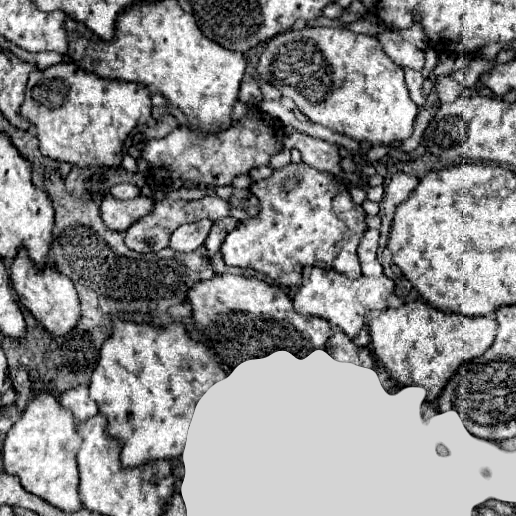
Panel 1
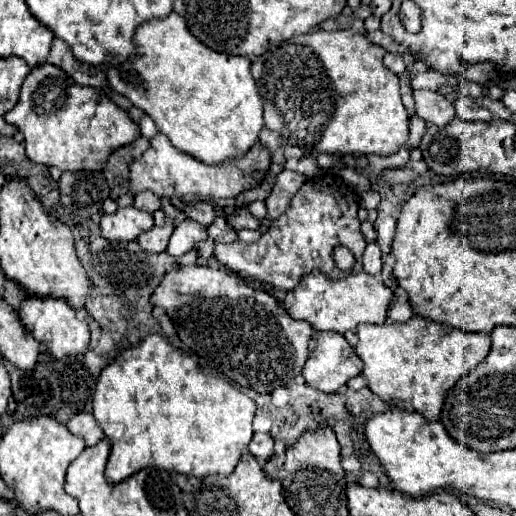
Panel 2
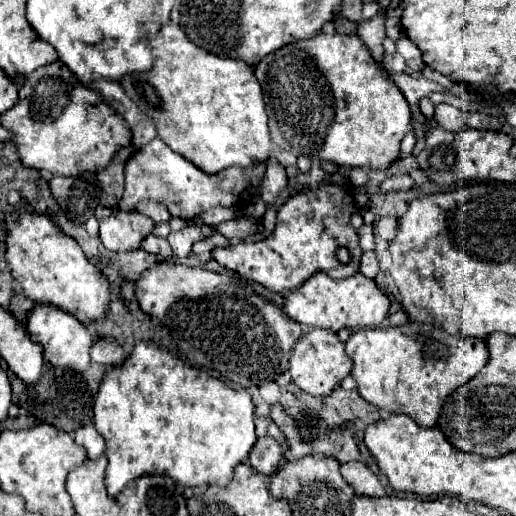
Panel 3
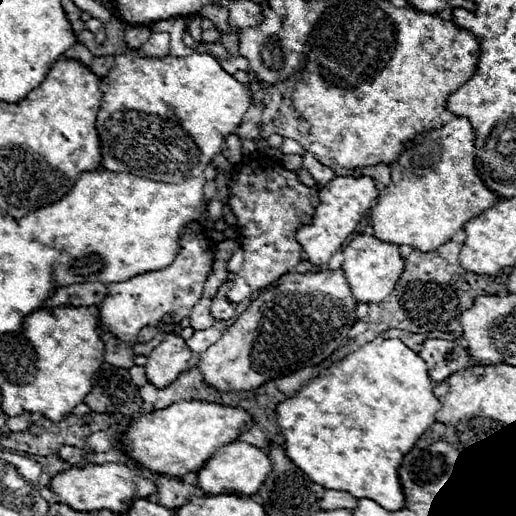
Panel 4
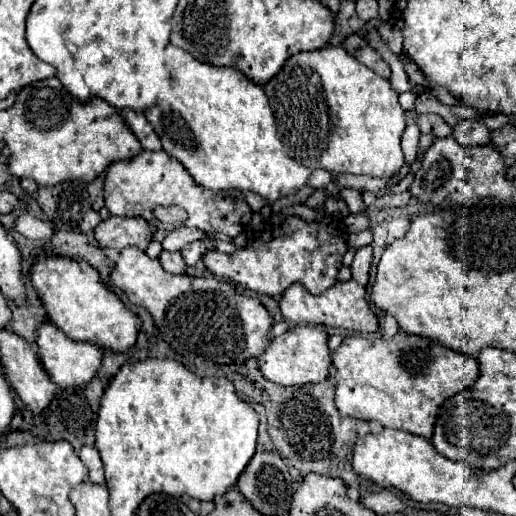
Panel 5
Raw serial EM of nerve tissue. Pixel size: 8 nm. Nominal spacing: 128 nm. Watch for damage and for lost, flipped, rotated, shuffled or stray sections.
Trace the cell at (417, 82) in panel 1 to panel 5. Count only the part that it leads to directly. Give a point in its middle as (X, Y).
(469, 133)

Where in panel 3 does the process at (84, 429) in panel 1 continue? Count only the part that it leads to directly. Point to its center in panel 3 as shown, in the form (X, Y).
(152, 508)

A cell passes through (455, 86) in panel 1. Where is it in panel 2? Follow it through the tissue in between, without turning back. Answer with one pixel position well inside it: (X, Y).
(468, 109)

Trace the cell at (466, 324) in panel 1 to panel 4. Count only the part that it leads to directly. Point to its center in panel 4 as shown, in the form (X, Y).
(435, 188)

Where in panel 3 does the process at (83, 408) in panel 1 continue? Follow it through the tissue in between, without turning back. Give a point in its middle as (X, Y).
(87, 436)

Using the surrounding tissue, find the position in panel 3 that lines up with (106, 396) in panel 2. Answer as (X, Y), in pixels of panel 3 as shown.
(106, 396)

